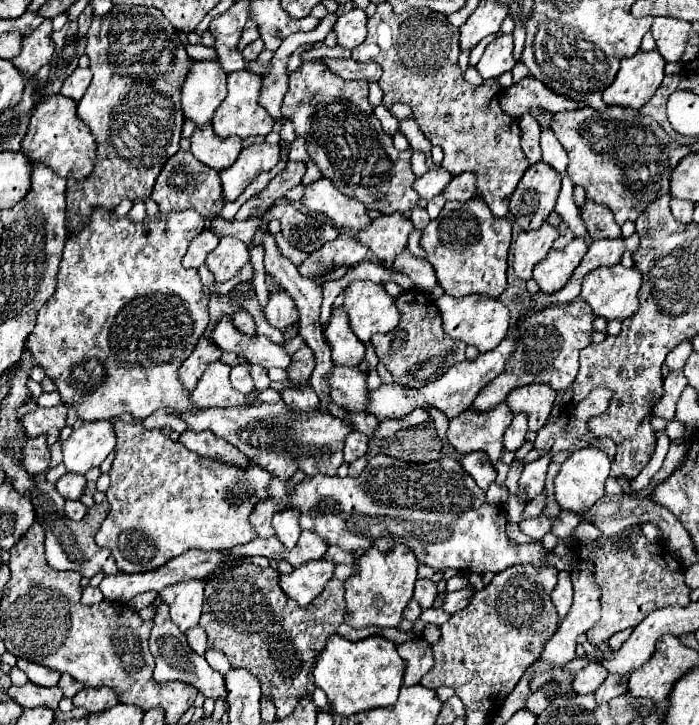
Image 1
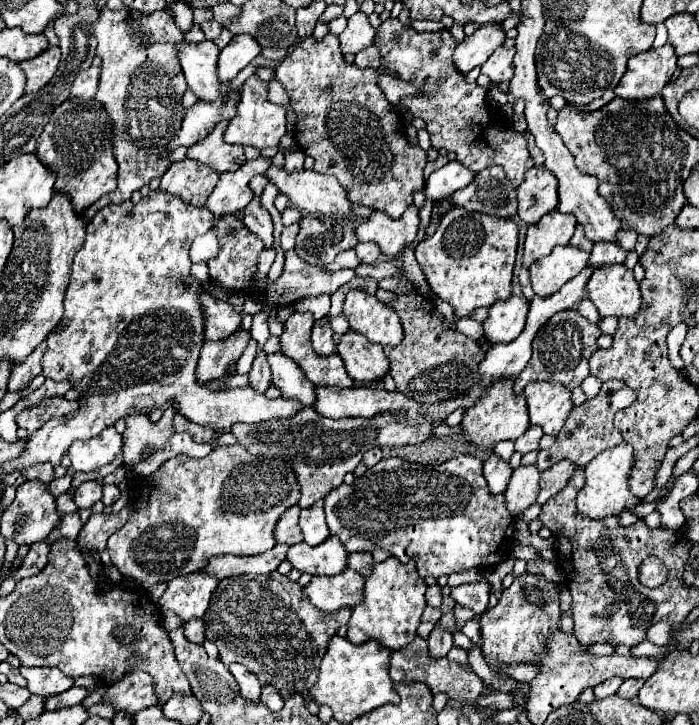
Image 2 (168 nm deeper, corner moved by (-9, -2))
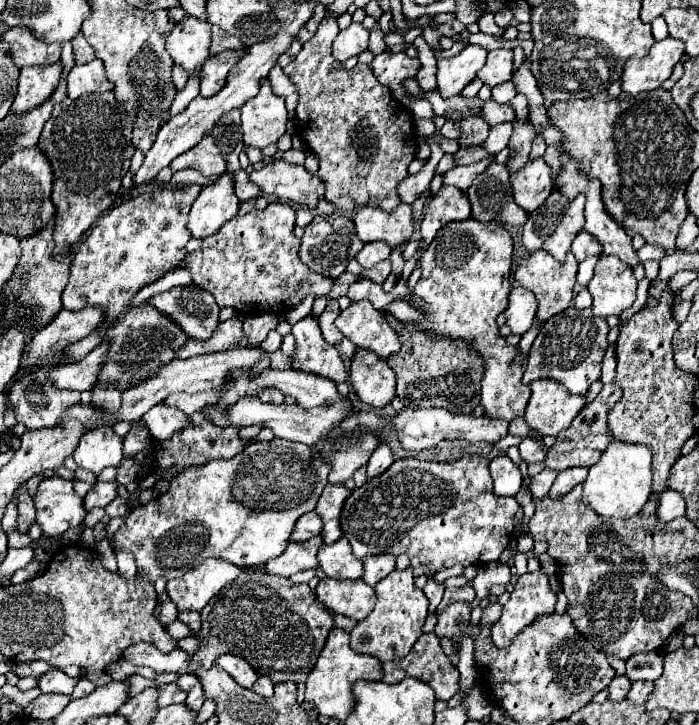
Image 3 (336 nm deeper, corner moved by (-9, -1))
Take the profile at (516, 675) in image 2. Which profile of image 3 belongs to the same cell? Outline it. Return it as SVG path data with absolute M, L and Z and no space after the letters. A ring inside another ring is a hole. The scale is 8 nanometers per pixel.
M494 601L494 605L490 605L484 613L482 613L482 619L480 619L480 627L490 627L496 619L498 619L498 615L500 615L500 609L502 609L502 605L498 603L498 601Z

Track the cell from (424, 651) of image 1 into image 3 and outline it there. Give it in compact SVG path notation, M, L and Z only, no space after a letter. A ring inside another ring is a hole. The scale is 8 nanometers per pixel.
M452 603L444 609L444 613L438 617L434 633L442 637L456 637L470 625L470 605L468 603Z

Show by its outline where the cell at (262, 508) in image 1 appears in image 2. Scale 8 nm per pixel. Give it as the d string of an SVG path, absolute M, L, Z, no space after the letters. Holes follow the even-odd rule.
M300 506L288 508L286 514L282 514L282 520L278 520L278 528L274 530L274 538L282 544L298 544L304 540L302 530L298 526L298 516L300 516Z

